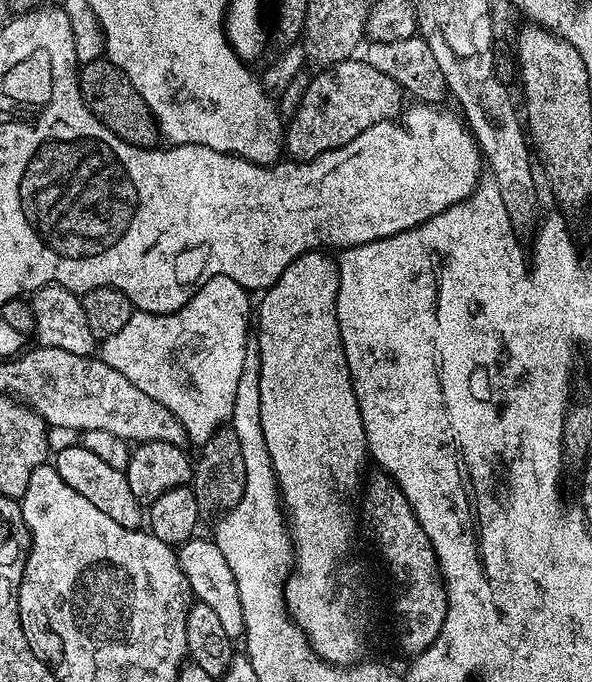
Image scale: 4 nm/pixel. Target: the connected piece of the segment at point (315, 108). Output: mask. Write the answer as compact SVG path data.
M367 59L343 60L315 73L308 89L296 104L296 113L288 124L284 144L293 161L313 160L335 148L354 142L362 130L370 130L378 122L396 120L405 111L406 93L400 84L370 66Z

